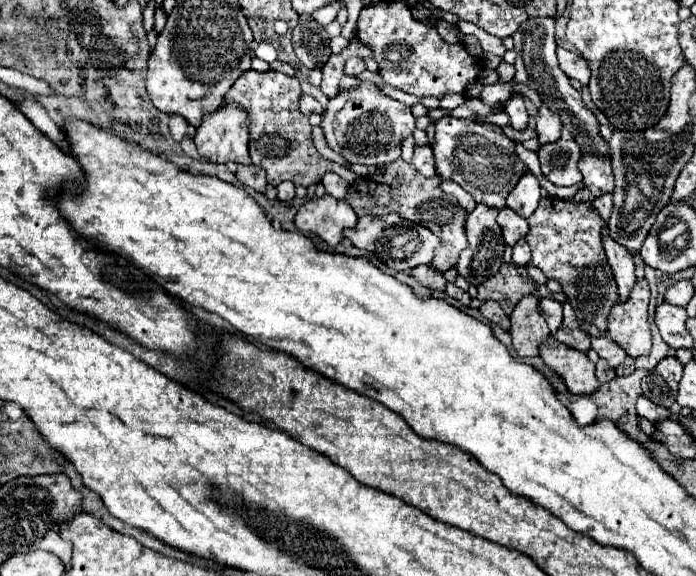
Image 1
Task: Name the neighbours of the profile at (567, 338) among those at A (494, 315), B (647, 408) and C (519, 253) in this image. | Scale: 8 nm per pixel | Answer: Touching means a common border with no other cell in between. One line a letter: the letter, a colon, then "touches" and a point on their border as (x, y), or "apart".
A: apart
B: apart
C: apart

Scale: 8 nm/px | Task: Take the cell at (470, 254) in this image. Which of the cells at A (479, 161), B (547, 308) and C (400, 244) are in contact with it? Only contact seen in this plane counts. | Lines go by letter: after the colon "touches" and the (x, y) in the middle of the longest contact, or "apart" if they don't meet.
A: touches (488, 206)
B: apart
C: apart

